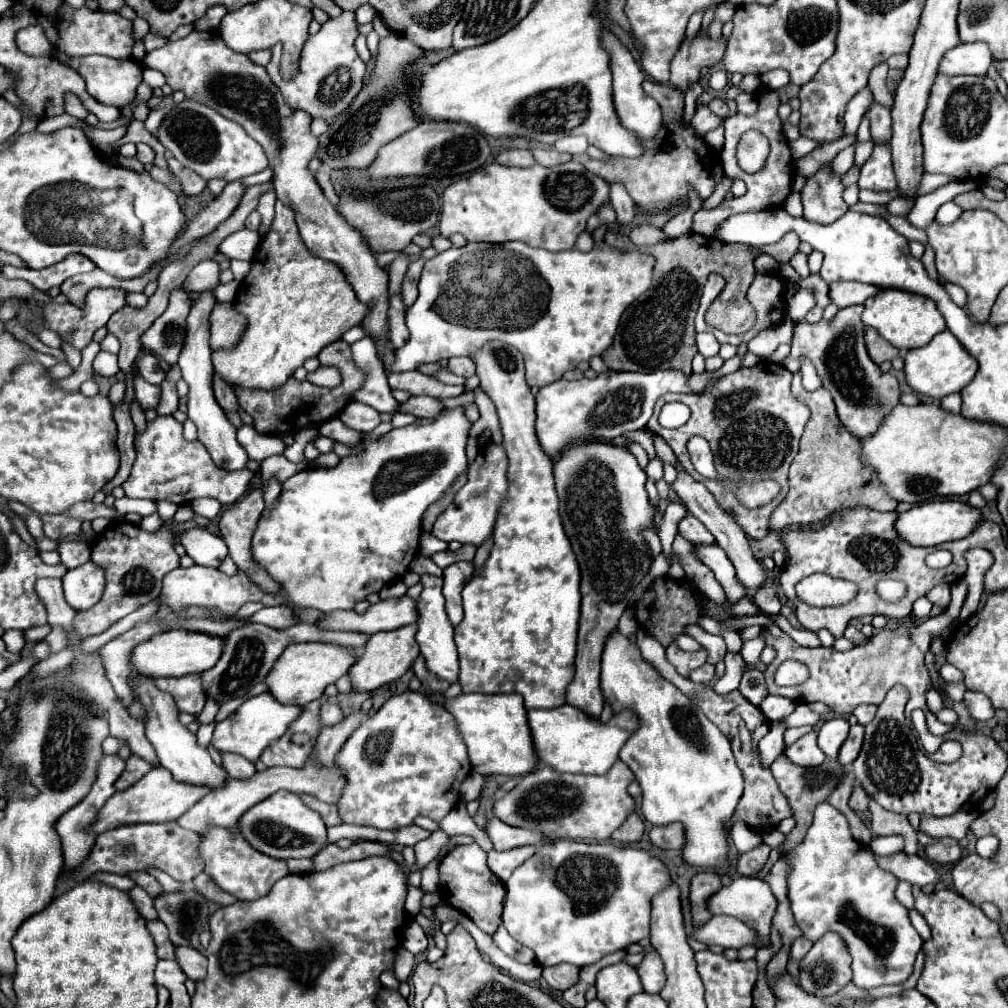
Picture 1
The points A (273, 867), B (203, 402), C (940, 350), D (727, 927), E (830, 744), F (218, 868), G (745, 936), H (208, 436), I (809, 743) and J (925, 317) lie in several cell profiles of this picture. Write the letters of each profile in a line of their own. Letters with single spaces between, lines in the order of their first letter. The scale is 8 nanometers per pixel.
A F
B H
C
D G
E
I
J

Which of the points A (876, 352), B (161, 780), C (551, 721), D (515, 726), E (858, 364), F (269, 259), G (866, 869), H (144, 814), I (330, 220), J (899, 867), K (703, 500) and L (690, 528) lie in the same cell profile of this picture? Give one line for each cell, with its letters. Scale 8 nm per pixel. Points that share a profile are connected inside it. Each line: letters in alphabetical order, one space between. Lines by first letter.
A
B H
C
D
E
F
G
I
J
K
L

